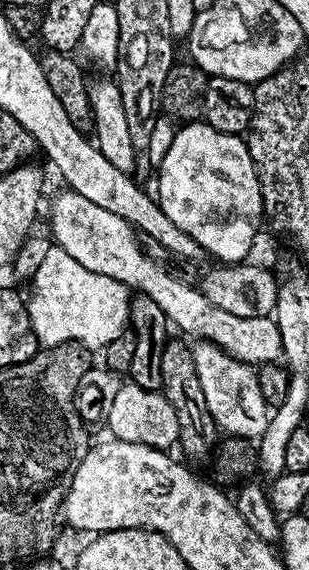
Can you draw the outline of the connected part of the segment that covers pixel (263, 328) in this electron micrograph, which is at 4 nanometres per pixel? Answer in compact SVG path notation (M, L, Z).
M71 191L63 192L58 194L52 201L52 231L50 230L51 240L58 246L59 252L70 255L70 259L82 263L82 267L86 267L86 271L94 271L98 275L110 275L110 279L118 279L118 283L127 285L129 290L154 299L154 303L158 303L158 306L162 307L168 321L175 328L177 325L182 332L189 333L192 339L210 341L222 351L226 351L234 359L245 361L246 364L253 367L276 363L281 360L280 332L271 316L242 318L241 316L230 315L227 311L222 311L221 308L210 303L206 299L206 295L201 293L197 286L187 285L186 283L180 283L177 279L172 279L162 267L158 267L156 262L147 258L140 249L133 227L122 218L119 218L118 215L106 211L105 208L98 207L95 203L90 203L82 195Z

